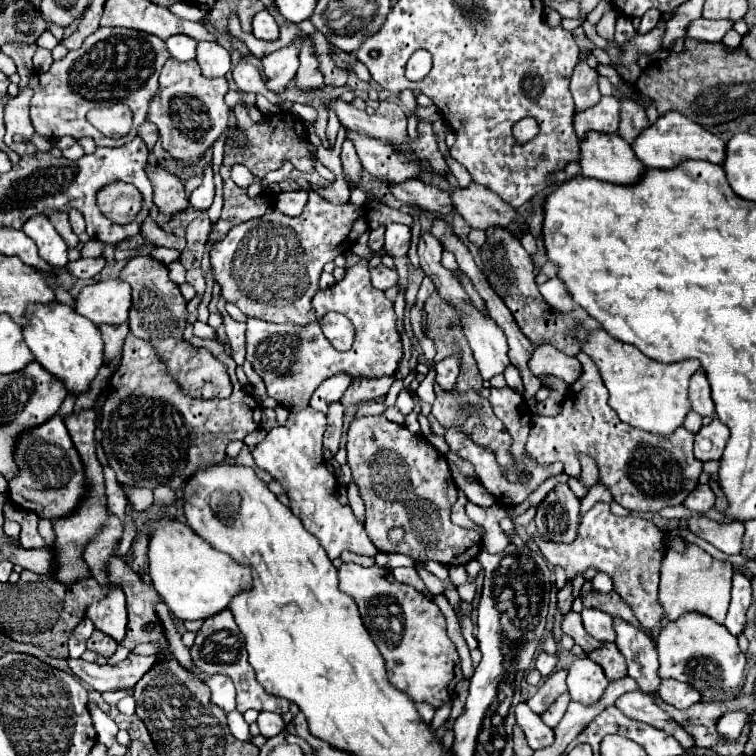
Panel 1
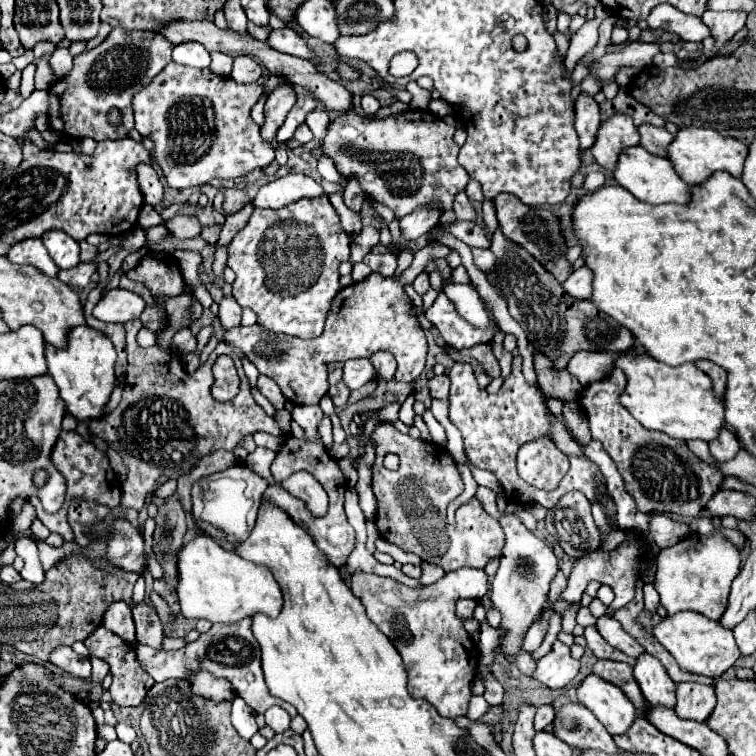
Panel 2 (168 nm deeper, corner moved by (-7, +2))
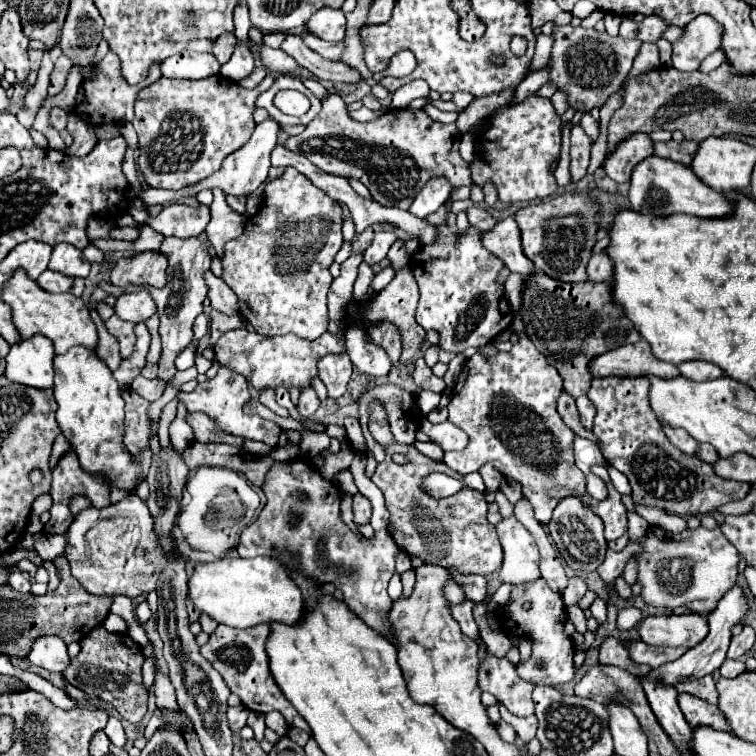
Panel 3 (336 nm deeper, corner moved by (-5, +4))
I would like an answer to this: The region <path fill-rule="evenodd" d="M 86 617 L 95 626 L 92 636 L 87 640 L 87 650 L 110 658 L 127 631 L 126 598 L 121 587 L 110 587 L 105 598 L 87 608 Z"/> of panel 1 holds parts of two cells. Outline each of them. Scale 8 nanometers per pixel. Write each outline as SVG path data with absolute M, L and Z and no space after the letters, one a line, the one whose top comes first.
M110 587L105 598L87 608L86 617L94 623L95 630L121 643L127 631L126 598L121 587Z
M94 629L92 636L87 640L87 650L96 652L97 655L100 654L108 659L115 654L118 644L114 638Z

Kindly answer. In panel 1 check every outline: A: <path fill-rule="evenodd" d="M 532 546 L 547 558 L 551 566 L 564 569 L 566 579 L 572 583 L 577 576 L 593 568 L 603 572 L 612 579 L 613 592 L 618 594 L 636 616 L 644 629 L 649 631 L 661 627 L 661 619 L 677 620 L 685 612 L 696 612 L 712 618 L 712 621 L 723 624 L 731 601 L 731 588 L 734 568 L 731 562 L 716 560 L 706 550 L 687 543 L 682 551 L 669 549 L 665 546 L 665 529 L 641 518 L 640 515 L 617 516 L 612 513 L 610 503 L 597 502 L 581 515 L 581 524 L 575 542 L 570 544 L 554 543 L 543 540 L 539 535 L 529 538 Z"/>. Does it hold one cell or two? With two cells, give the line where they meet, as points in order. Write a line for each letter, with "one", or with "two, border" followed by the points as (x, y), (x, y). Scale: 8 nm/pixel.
A: two, border (667, 547), (661, 558), (657, 589), (657, 601), (664, 617)

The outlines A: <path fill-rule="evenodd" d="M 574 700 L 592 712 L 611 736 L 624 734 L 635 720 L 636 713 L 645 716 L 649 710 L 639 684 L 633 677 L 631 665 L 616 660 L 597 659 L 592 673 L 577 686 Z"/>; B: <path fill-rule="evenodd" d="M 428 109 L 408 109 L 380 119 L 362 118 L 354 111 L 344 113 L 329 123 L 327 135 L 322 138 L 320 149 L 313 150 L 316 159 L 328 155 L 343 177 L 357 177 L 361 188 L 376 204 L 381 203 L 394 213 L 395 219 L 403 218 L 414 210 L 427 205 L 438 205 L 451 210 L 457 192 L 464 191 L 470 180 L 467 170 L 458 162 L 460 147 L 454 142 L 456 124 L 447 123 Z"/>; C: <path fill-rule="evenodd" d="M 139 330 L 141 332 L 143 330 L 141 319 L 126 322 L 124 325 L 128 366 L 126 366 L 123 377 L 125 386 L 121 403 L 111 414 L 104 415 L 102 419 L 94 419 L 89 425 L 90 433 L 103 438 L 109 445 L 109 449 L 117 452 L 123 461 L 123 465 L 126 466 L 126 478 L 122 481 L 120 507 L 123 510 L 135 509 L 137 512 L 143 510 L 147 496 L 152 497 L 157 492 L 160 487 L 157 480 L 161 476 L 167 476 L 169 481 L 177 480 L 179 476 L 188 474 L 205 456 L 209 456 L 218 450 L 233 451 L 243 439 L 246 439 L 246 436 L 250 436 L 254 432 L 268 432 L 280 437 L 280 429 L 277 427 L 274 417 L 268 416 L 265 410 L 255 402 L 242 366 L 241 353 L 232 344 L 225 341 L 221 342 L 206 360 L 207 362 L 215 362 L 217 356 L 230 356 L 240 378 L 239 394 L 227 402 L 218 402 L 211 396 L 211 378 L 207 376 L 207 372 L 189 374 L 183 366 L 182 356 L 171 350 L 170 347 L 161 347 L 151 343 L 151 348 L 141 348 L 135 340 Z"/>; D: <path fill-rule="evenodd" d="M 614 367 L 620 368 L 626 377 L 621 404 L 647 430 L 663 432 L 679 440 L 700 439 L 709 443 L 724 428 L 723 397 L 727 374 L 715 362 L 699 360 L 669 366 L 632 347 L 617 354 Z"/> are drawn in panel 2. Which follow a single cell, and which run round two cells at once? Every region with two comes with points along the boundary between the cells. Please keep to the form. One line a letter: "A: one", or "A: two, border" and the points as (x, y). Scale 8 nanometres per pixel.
A: two, border (592, 673), (617, 686), (634, 705), (636, 712)
B: one
C: one
D: two, border (695, 363), (709, 378), (711, 389), (722, 398)

